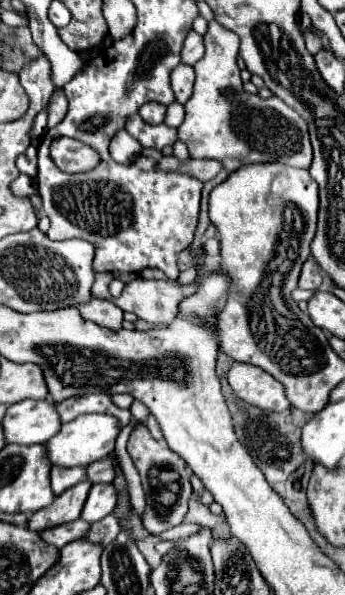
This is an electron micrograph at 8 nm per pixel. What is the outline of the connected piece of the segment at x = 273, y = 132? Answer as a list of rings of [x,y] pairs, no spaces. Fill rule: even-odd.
[[[209,20],[205,56],[193,66],[197,74],[195,90],[185,102],[185,120],[179,126],[179,140],[187,144],[191,158],[217,158],[229,172],[251,162],[283,162],[295,168],[309,168],[313,152],[307,124],[277,96],[261,100],[243,90],[237,50],[239,36],[217,20]]]

